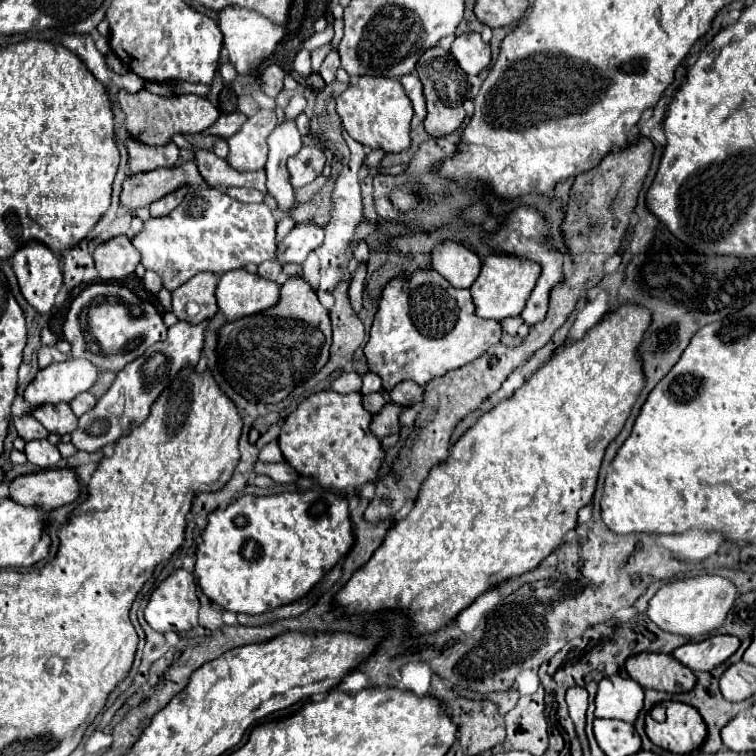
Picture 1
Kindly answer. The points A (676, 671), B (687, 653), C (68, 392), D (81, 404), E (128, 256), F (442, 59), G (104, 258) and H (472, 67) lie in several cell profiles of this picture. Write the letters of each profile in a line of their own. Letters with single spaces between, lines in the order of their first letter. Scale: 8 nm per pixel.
A
B
C
D
E G
F
H

